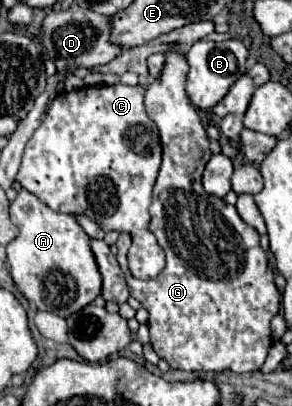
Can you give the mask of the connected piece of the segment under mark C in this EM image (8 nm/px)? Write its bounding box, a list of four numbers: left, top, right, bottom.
[17,86,165,280]

